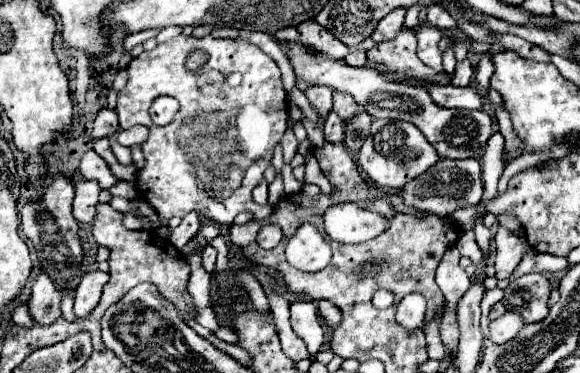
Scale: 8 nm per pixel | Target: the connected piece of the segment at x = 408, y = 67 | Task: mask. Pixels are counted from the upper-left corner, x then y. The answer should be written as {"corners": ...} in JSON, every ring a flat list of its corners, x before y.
{"corners":[[400,30,394,40,378,44,368,52,368,60,384,66,386,72,400,74,402,80,416,80,420,84,450,84,450,76,424,66,416,56,416,36,410,30]]}

